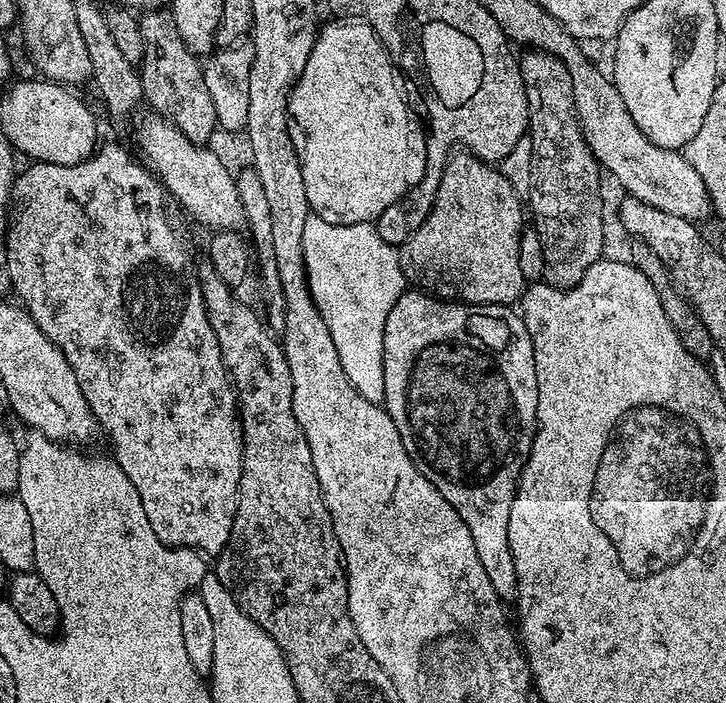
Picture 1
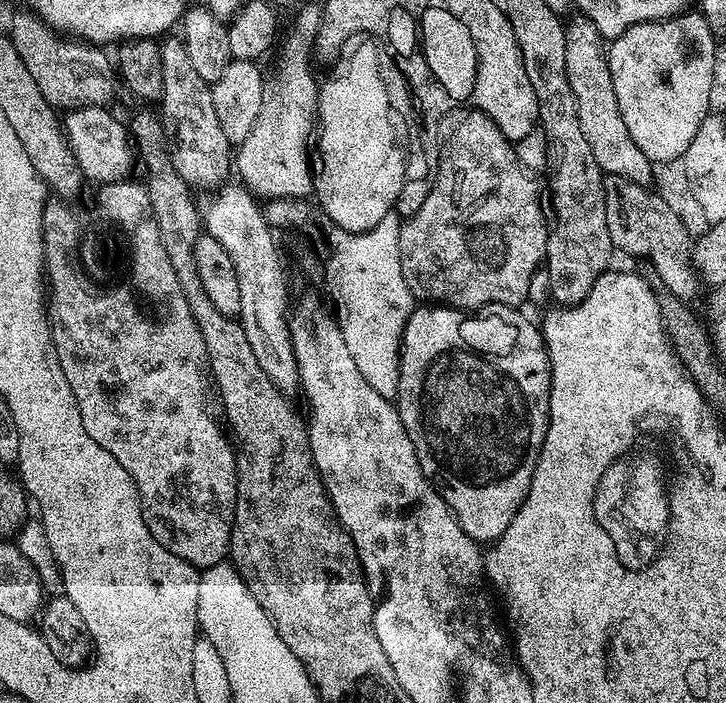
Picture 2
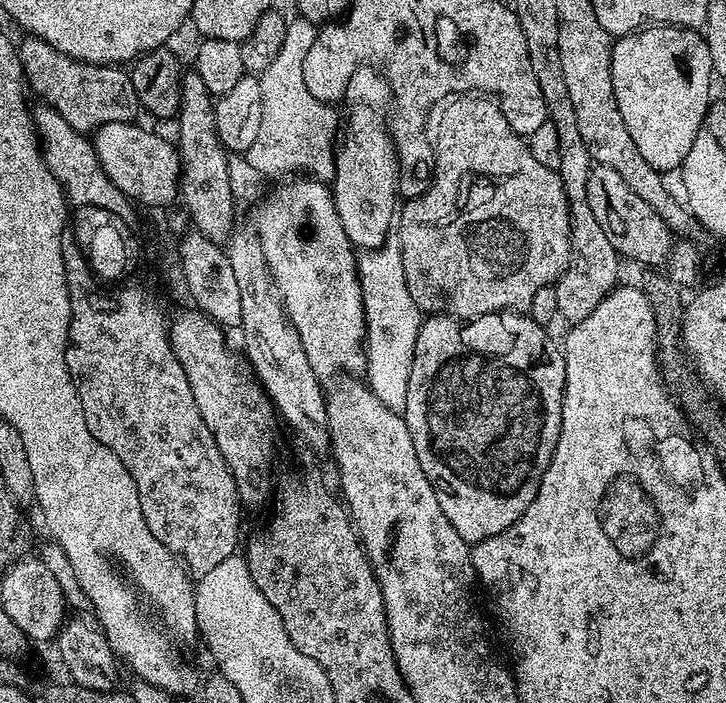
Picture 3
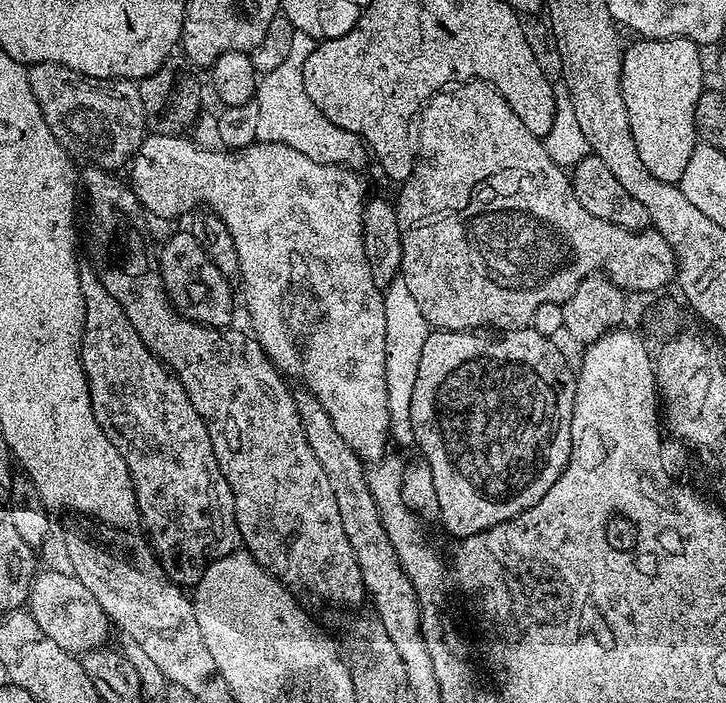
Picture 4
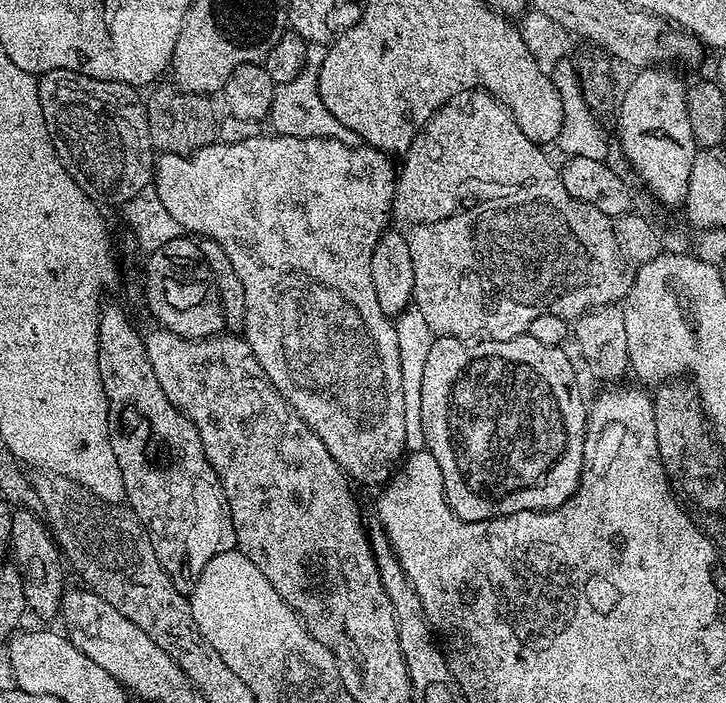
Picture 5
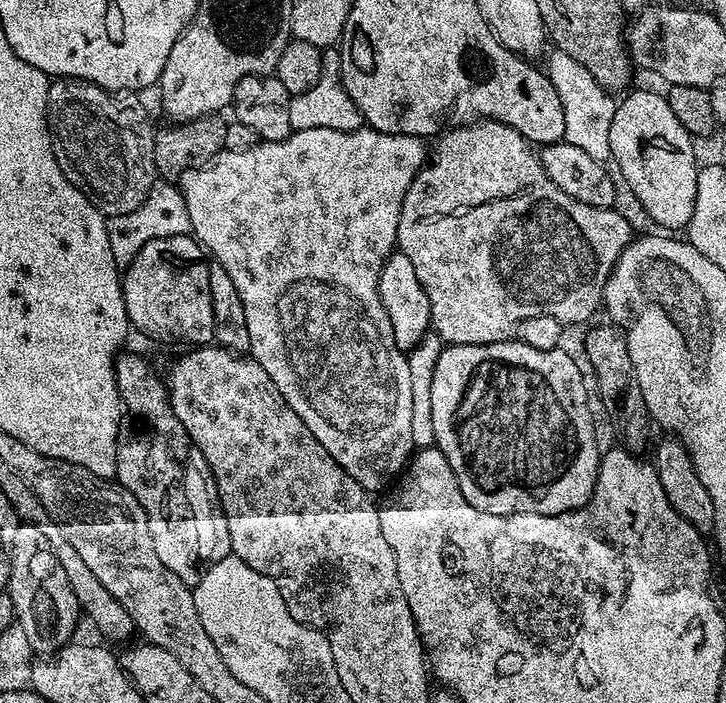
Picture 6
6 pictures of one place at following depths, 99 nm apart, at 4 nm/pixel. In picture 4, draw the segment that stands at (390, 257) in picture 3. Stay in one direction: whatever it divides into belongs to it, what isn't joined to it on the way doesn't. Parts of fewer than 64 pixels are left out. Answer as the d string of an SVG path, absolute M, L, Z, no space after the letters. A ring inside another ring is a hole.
M397 278L383 289L386 310L386 406L390 410L390 436L404 448L416 443L410 426L410 398L414 395L414 378L418 378L418 361L422 358L422 346L426 346L429 326L418 310L410 289L402 278Z

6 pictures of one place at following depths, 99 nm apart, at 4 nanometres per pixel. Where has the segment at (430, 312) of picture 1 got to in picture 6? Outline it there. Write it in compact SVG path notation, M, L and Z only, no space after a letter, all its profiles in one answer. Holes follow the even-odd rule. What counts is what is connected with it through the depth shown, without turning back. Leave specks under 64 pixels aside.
M509 338L496 344L449 344L440 352L434 366L434 382L431 383L431 417L434 418L435 447L450 462L454 478L462 490L462 498L486 514L509 516L515 512L553 516L563 512L573 512L586 506L592 499L592 491L600 473L602 448L596 445L596 428L592 425L592 408L588 405L588 388L584 385L584 376L576 365L576 360L563 347L550 350L534 350L534 346L521 344L519 339Z

